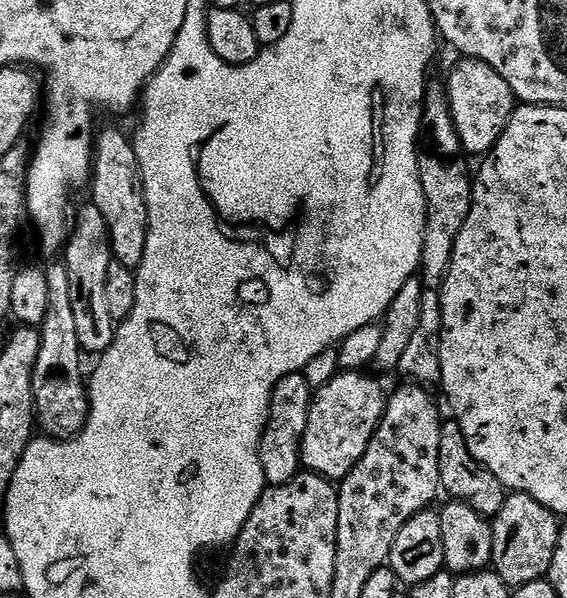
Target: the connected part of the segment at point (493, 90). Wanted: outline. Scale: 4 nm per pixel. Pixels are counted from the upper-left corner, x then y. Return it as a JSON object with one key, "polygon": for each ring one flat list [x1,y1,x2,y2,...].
{"polygon":[[458,59,458,64,449,72,447,91,451,118,455,122,455,130,461,139,461,147,476,158,484,157,492,152,497,139,503,134,507,122,513,116,515,97,511,86,503,82,499,70,491,70,487,62]]}

